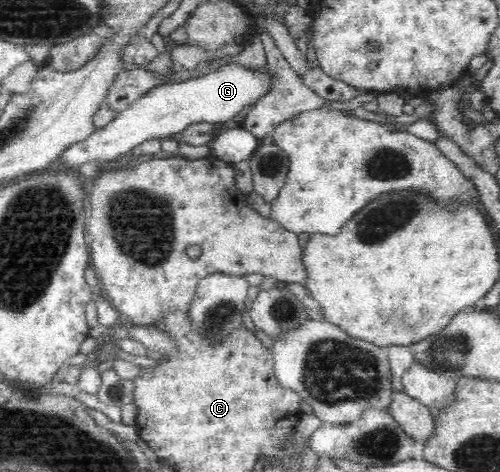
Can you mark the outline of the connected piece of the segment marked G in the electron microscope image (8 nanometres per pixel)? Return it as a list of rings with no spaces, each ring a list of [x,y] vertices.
[[[240,64],[218,67],[197,78],[185,82],[174,82],[174,87],[158,87],[154,95],[137,99],[130,111],[122,111],[102,129],[96,129],[90,137],[74,143],[53,165],[80,167],[83,163],[116,160],[149,139],[168,139],[184,131],[190,124],[208,122],[211,124],[230,121],[244,107],[256,103],[269,90],[269,71],[250,70]]]

